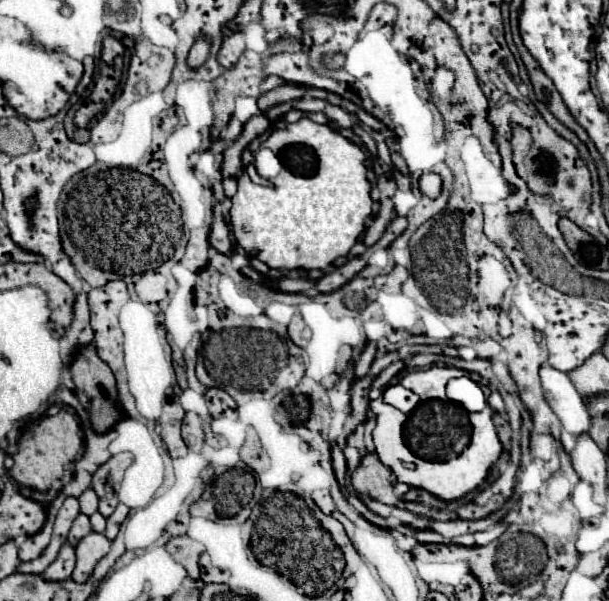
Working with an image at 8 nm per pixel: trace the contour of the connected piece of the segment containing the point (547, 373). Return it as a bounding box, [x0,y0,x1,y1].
[539,363,589,435]

